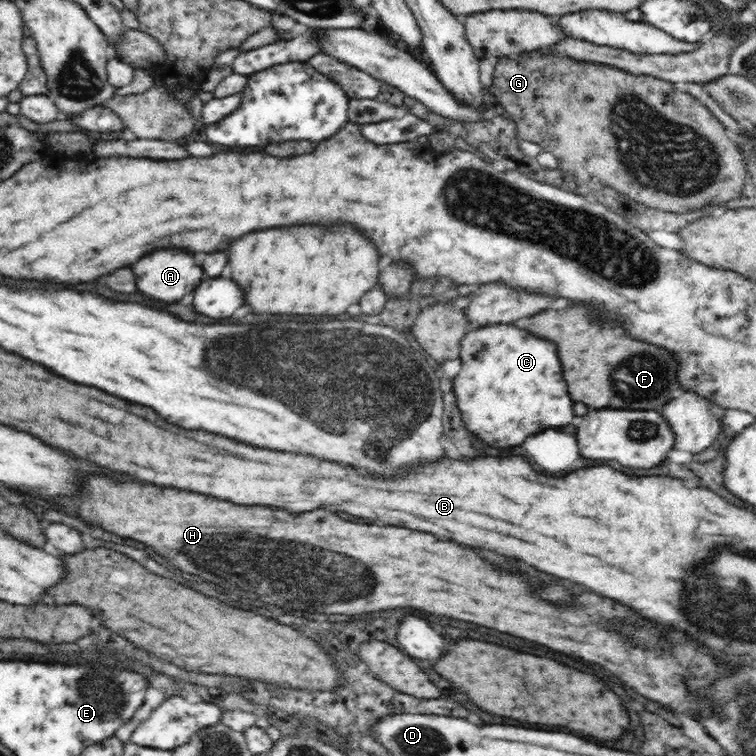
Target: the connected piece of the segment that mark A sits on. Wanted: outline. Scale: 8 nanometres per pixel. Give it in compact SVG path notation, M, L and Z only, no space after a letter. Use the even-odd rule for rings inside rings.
M174 248L156 250L156 252L144 256L144 260L138 260L136 264L132 264L132 270L136 274L138 290L142 294L146 294L148 298L156 298L156 300L164 300L164 302L180 300L184 294L192 292L202 280L202 268L194 262L192 254L174 250Z

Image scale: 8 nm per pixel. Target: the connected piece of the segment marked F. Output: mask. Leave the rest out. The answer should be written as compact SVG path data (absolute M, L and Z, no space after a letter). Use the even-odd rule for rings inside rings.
M574 304L564 310L546 310L521 324L534 336L556 344L562 362L562 376L574 403L582 402L594 408L662 410L662 406L672 398L672 390L683 389L676 382L678 362L672 354L648 342L632 340L624 328L616 324L592 322L586 306Z

